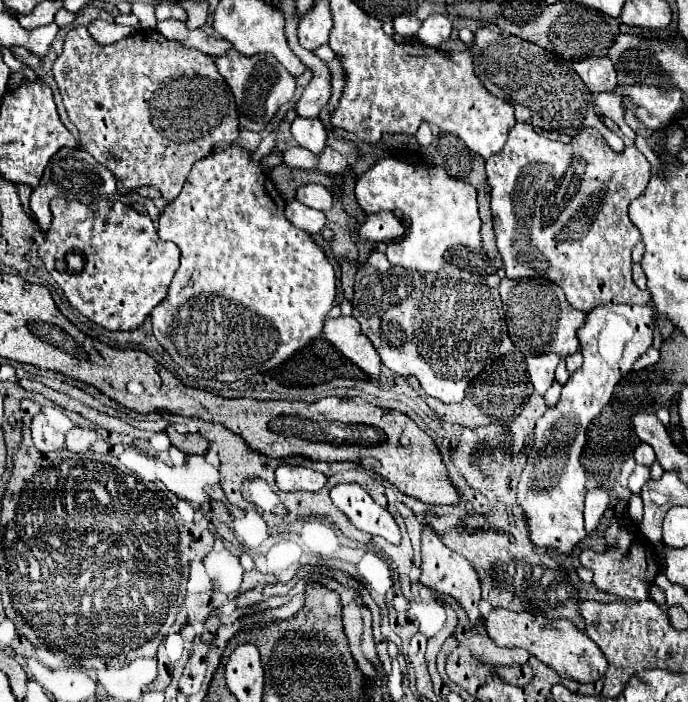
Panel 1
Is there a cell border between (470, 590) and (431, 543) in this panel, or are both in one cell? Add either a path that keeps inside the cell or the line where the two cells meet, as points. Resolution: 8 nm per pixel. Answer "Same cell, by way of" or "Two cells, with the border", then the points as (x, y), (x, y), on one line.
Same cell, by way of (449, 571)

